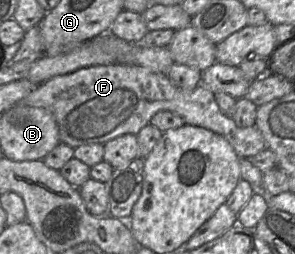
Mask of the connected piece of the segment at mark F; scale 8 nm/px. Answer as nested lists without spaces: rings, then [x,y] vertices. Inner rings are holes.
[[[136,64],[96,65],[55,76],[38,85],[18,104],[49,111],[58,125],[60,143],[73,149],[89,144],[104,145],[124,134],[137,135],[159,111],[173,112],[181,116],[185,124],[203,127],[224,137],[240,158],[250,158],[266,149],[258,127],[238,127],[219,109],[214,93],[206,86],[200,84],[192,91],[184,91],[175,87],[166,74]]]

